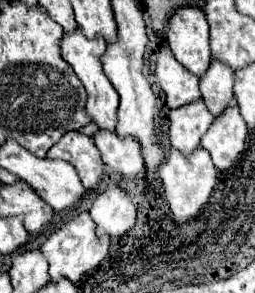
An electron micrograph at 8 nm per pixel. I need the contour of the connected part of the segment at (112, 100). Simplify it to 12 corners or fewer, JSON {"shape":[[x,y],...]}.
{"shape":[[64,32],[62,58],[82,80],[86,112],[116,128],[118,92],[102,70],[104,38]]}

